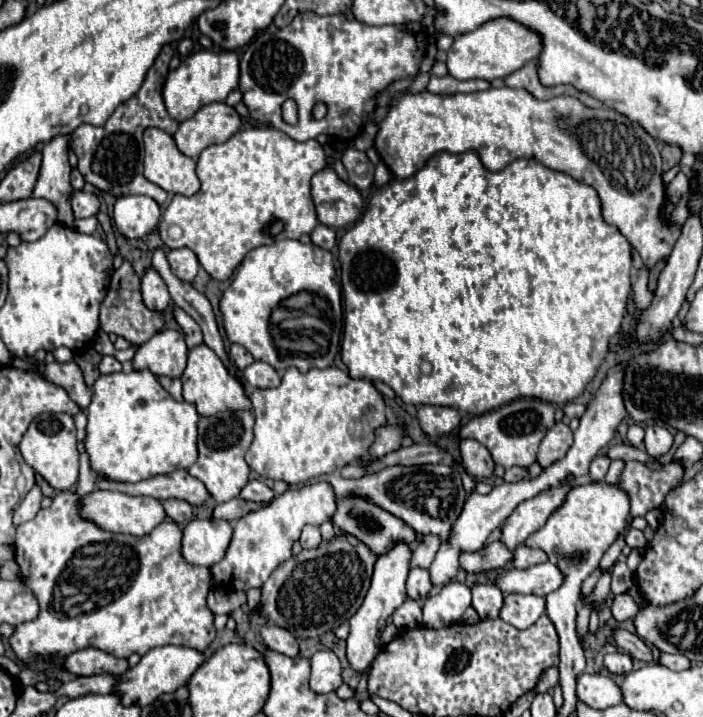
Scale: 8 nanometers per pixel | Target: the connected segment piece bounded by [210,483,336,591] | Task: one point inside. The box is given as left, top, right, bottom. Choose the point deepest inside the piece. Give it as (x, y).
(262, 540)

